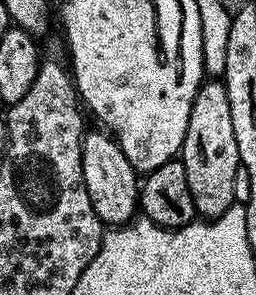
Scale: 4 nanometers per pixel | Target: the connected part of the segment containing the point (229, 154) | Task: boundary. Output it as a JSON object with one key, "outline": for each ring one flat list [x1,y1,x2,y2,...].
{"outline":[[212,78,200,85,190,108,190,122,186,126,186,138,182,142,178,159,186,166,186,183,190,186,190,198,194,198,197,217,216,220,236,203,234,182,240,168,238,141,234,139,234,122,230,119,230,98,226,98,226,86]]}

